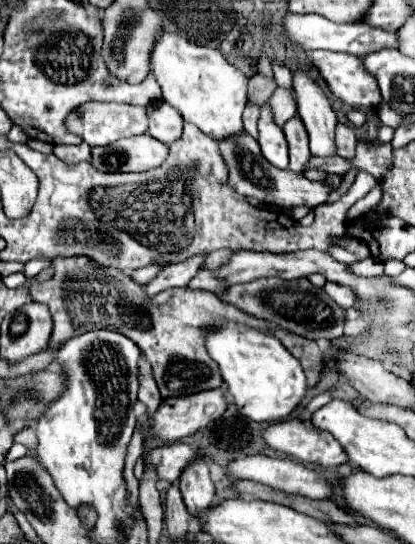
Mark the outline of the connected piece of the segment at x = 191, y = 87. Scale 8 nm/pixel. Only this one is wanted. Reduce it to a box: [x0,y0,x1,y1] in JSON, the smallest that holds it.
[151,32,247,142]

